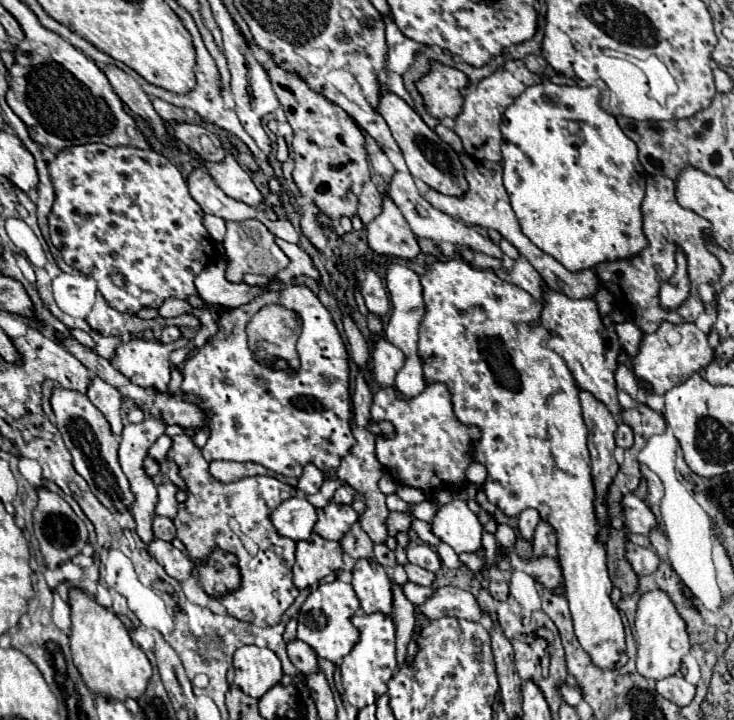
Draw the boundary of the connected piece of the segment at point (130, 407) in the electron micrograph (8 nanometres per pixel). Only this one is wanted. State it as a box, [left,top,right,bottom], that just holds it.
[123,403,145,423]

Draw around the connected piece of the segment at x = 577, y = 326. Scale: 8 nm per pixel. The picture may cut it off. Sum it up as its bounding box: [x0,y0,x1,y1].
[540,288,620,416]

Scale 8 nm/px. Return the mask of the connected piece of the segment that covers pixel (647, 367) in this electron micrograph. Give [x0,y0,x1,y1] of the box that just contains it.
[630,322,714,394]

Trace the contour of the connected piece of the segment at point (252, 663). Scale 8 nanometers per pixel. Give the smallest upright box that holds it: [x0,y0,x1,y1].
[234,646,282,698]

